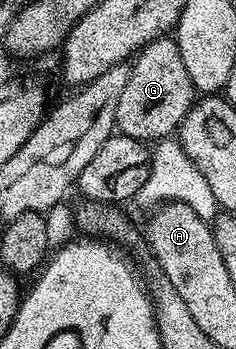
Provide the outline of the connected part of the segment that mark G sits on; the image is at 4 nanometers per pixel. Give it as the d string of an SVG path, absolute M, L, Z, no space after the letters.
M164 35L146 44L142 51L133 57L128 86L124 86L124 94L120 94L120 106L116 106L117 131L128 138L143 142L159 142L173 137L195 103L196 93L188 78L188 70L184 70L184 58L180 58L178 41Z

